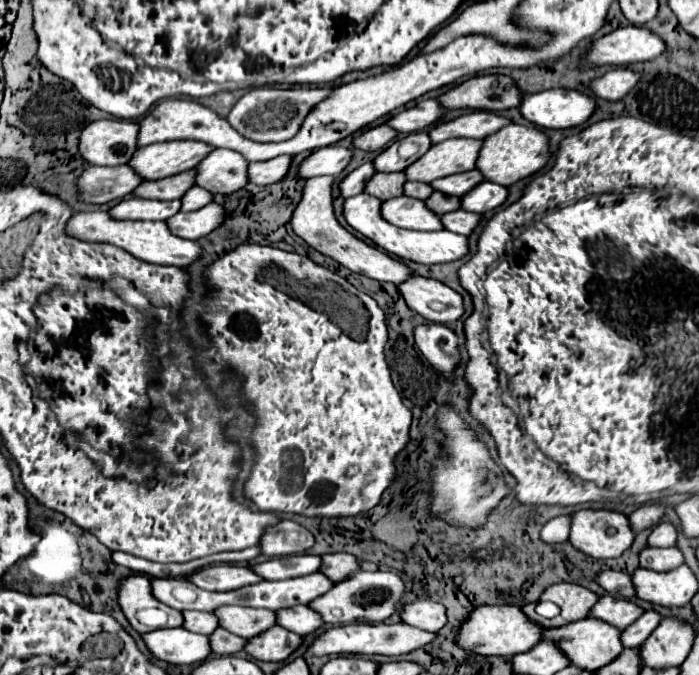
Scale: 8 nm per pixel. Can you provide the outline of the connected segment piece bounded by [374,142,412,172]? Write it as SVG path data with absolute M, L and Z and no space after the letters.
M398 142L388 146L388 150L378 154L374 160L374 166L378 172L404 172L410 164L412 164L412 160L398 158Z

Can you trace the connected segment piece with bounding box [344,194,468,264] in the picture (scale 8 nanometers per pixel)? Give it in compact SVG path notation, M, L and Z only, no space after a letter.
M358 194L356 198L346 198L344 218L356 232L360 232L368 240L372 240L376 246L380 246L382 250L386 250L394 256L400 256L404 260L412 260L412 262L420 262L420 264L448 264L448 262L456 262L468 254L468 236L460 236L460 234L454 234L448 230L440 230L440 232L416 232L414 230L412 232L412 230L392 226L380 214L380 200L372 198L370 194Z

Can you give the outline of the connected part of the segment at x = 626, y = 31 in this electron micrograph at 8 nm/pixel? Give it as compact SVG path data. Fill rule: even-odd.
M626 26L596 40L588 54L588 62L626 66L654 60L664 52L666 42L656 32L642 26Z

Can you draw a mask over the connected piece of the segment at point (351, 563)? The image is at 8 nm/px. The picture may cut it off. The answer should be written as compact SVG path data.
M326 554L322 558L324 558L324 570L320 572L332 578L334 582L342 582L360 570L360 562L352 554Z

